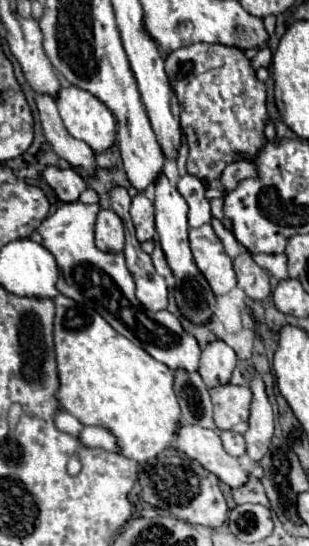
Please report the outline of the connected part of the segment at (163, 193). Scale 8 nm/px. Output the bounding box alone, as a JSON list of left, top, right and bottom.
[154,175,216,325]

